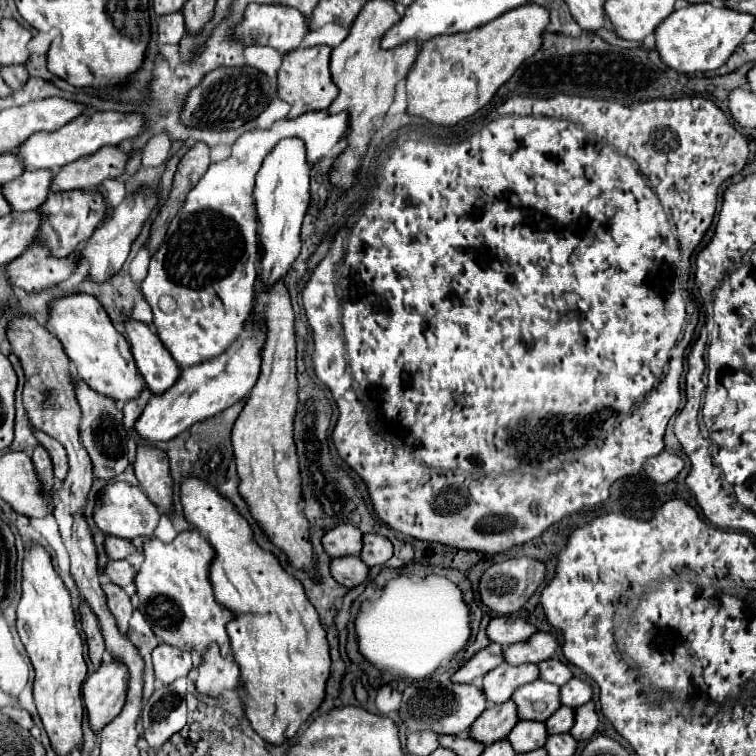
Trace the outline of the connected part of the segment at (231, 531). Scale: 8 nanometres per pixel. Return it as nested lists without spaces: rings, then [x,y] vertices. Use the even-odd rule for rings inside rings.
[[[199,477],[183,479],[179,497],[187,523],[207,535],[215,549],[209,567],[215,601],[235,615],[227,623],[227,635],[243,673],[245,715],[261,739],[281,745],[299,731],[325,697],[325,683],[331,671],[325,629],[303,593],[303,585],[283,569],[271,551],[255,543],[251,525],[231,501],[219,497]]]

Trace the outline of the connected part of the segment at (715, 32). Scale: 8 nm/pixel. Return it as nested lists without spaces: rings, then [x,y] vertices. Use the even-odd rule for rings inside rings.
[[[711,3],[687,5],[673,11],[655,31],[655,49],[659,51],[665,65],[681,73],[713,71],[719,69],[743,37],[753,29],[755,17],[749,13],[739,13],[727,7],[713,7]]]

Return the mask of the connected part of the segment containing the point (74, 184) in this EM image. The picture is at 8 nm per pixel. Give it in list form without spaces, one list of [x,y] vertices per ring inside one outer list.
[[[107,145],[93,153],[91,157],[83,157],[65,165],[55,173],[53,191],[71,191],[71,189],[93,189],[101,185],[105,179],[115,179],[125,173],[129,155],[119,147]]]

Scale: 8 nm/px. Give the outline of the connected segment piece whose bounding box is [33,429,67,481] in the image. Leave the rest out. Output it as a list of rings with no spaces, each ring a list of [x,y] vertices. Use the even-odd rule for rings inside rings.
[[[33,429],[33,435],[37,437],[39,445],[43,445],[43,447],[47,449],[47,453],[51,455],[55,479],[59,479],[59,481],[61,481],[61,479],[67,475],[67,453],[65,453],[63,445],[59,445],[59,441],[55,441],[53,437],[43,435],[43,431],[37,431],[37,429]]]

